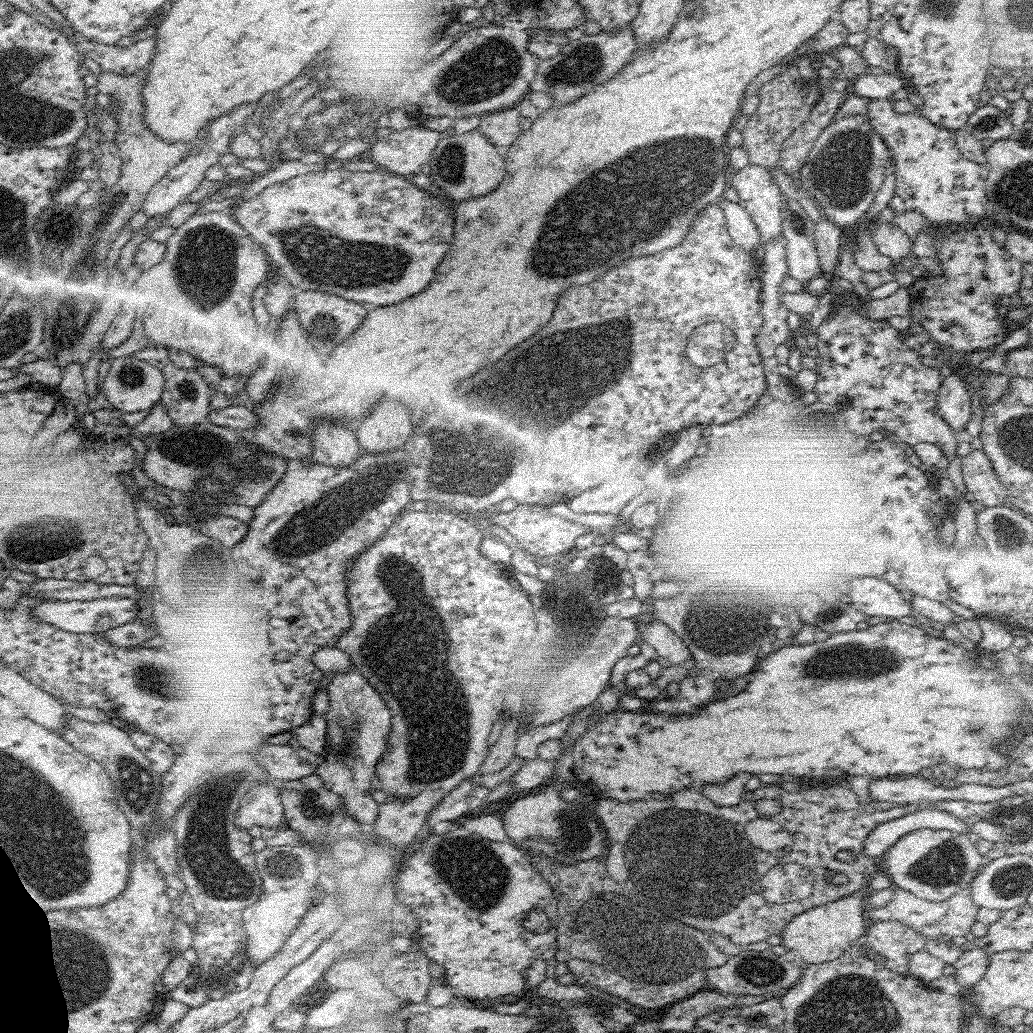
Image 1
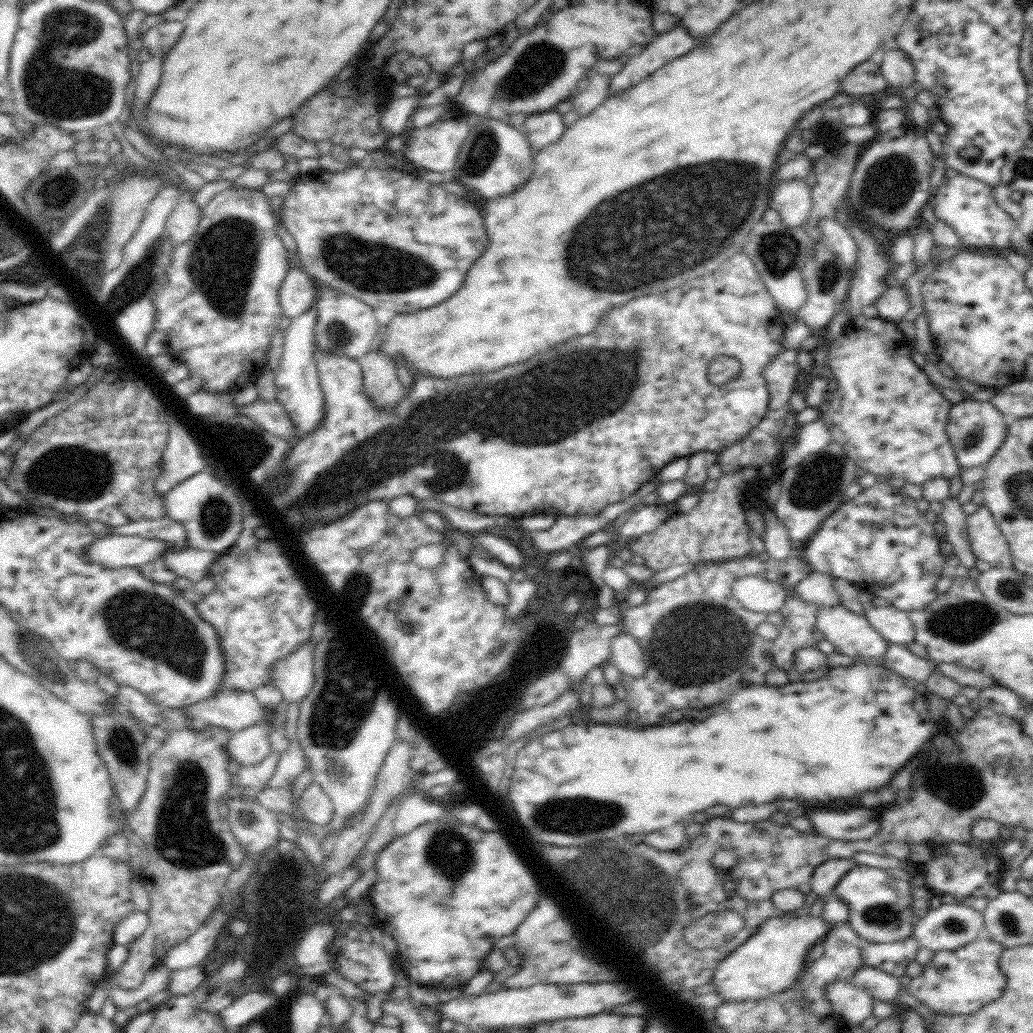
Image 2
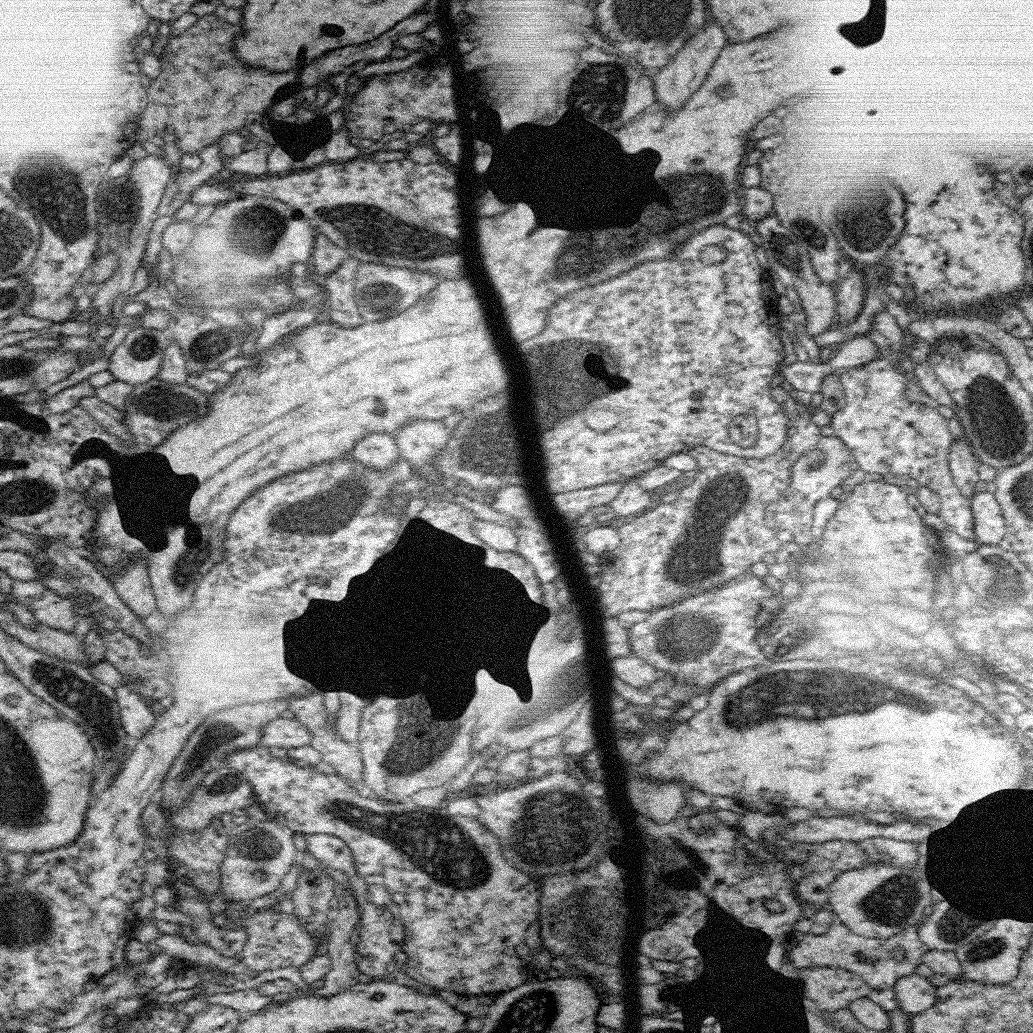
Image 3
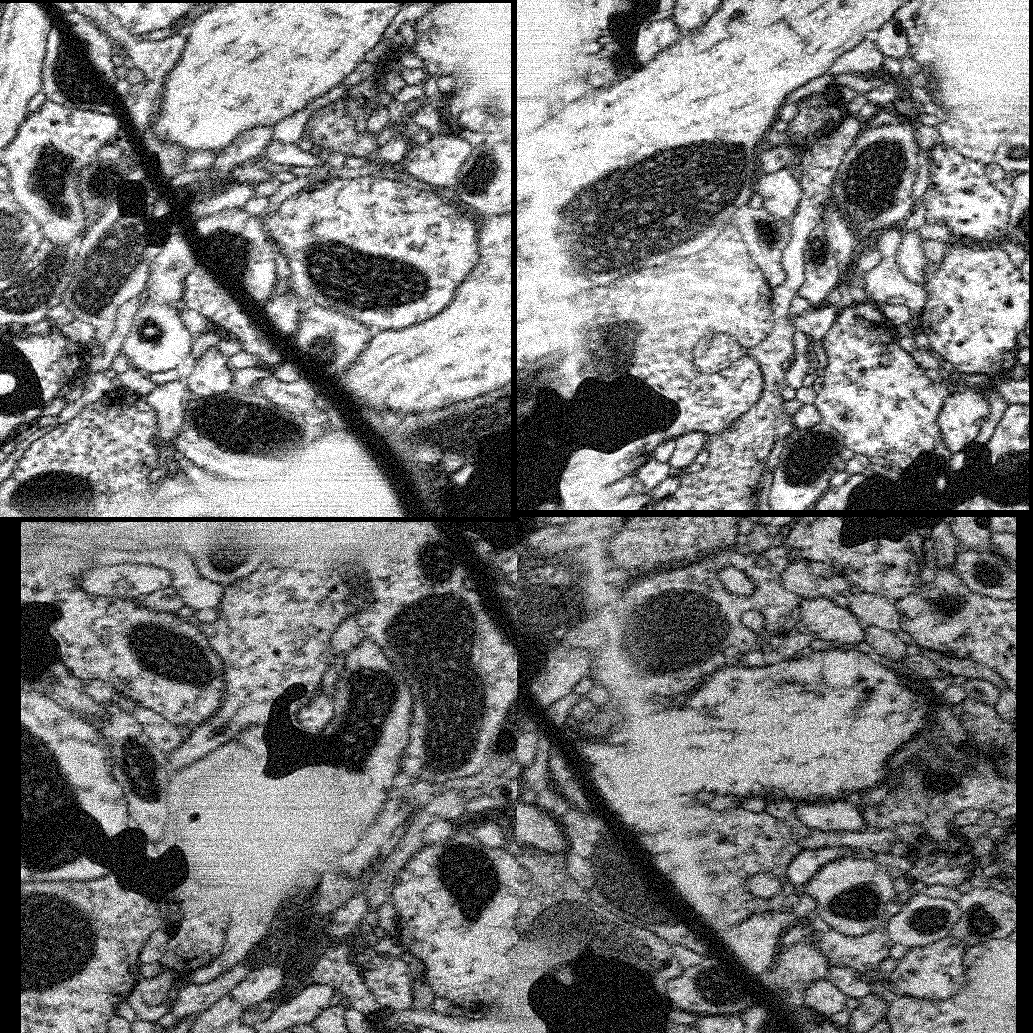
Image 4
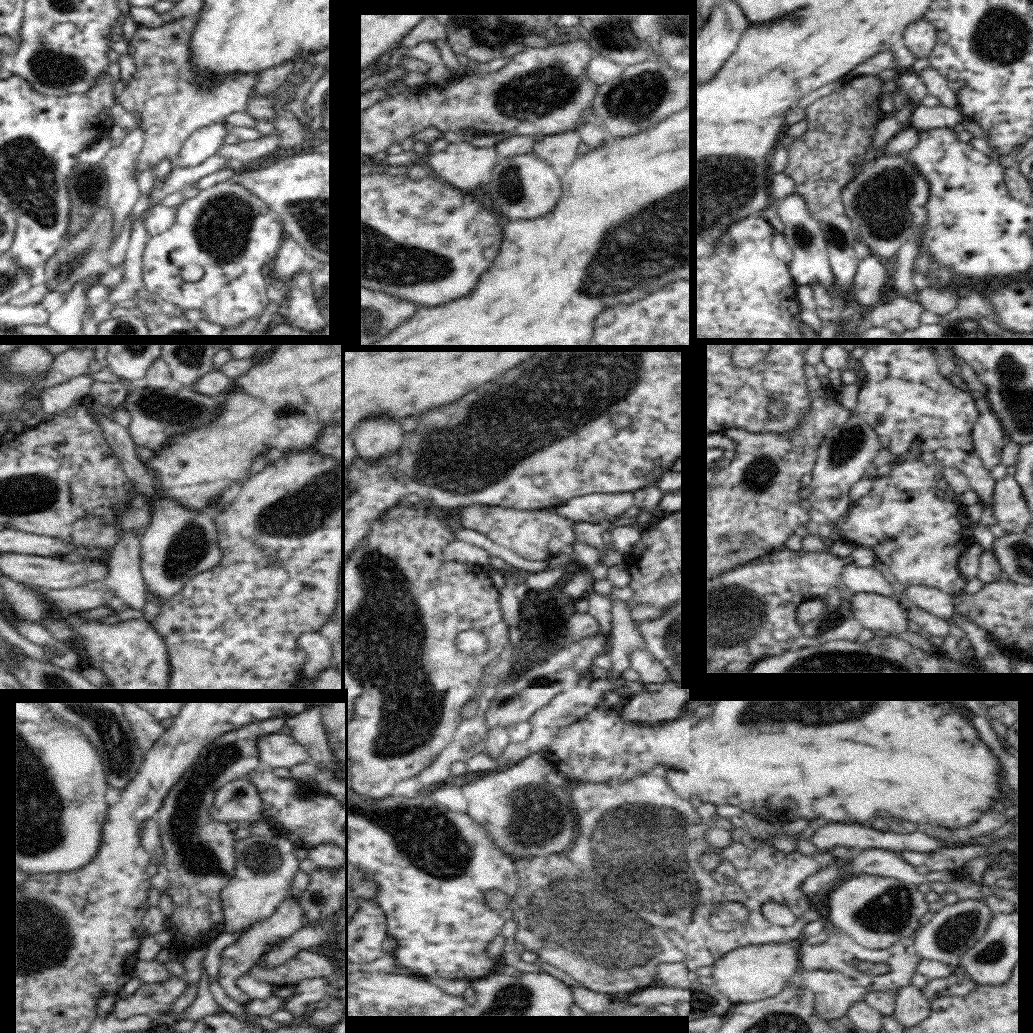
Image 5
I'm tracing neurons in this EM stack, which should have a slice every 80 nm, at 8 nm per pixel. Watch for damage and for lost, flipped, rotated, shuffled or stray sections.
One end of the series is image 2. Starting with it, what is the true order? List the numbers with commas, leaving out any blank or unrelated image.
2, 4, 1, 5, 3

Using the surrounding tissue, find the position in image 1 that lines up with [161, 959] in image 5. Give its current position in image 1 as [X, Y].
[195, 980]

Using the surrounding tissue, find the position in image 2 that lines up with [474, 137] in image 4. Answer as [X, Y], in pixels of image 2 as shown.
[473, 126]

